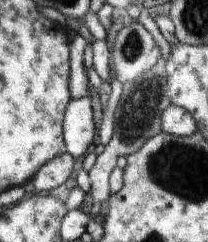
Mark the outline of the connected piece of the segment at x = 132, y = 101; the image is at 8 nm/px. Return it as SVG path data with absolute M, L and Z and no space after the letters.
M159 57L159 60L147 72L143 72L139 78L122 84L122 92L115 108L115 126L113 133L106 146L96 158L95 164L89 170L91 178L91 198L94 202L105 204L111 195L109 192L109 178L117 171L117 160L121 156L129 156L136 150L139 150L149 138L153 138L157 133L162 131L161 115L163 109L171 105L166 90L166 61Z

